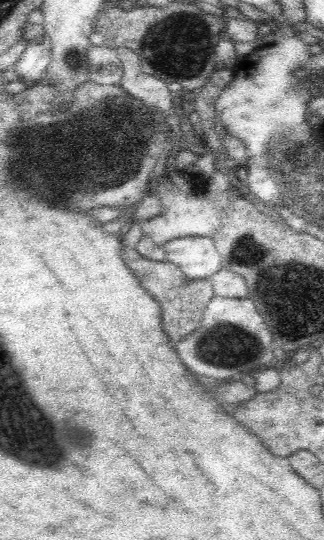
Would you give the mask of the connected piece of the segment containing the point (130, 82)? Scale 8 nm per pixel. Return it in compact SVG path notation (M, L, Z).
M120 47L118 51L121 63L123 63L123 77L120 87L134 99L139 99L157 113L169 116L172 109L171 92L165 81L158 80L154 76L142 73L140 57L131 49Z

